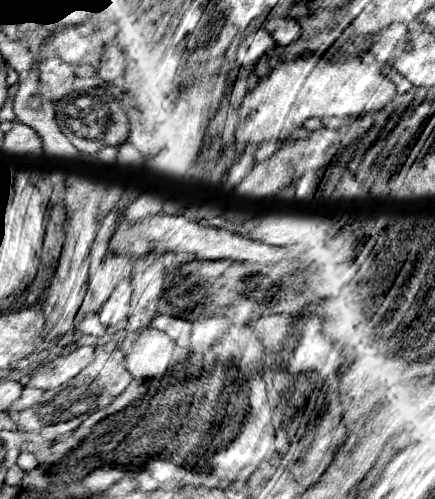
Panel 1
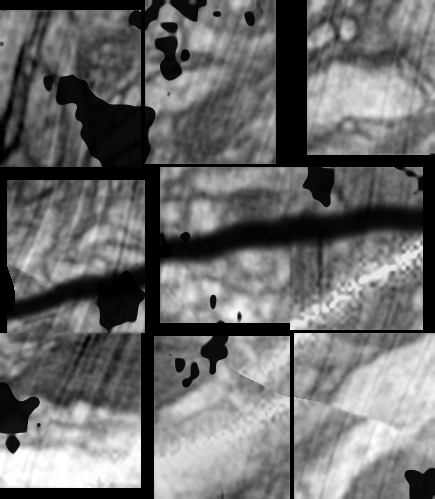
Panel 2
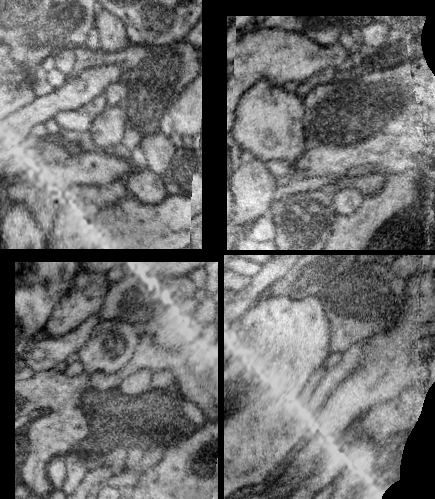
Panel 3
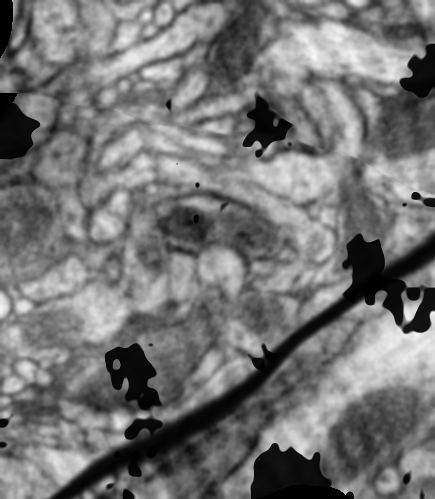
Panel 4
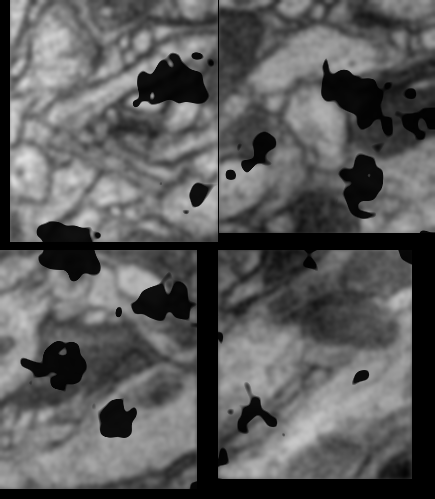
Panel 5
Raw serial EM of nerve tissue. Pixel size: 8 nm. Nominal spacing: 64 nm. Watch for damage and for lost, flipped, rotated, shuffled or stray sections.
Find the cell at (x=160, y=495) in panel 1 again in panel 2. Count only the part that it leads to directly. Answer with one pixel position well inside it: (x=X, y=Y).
(x=103, y=414)

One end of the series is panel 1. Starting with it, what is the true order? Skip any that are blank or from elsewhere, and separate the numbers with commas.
1, 2, 4, 5, 3

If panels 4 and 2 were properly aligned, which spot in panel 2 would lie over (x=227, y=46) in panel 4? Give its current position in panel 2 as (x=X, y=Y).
(x=203, y=115)

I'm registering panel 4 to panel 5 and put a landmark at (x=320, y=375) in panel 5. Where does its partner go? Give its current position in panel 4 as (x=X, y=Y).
(x=367, y=332)

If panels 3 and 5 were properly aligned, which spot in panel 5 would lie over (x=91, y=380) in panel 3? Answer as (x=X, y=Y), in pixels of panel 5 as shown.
(x=50, y=309)

